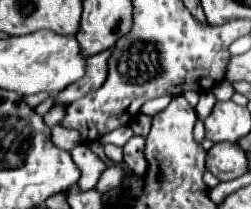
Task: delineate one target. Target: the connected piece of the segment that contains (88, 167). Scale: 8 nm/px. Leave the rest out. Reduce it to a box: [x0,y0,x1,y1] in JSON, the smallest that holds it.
[71,144,107,190]

